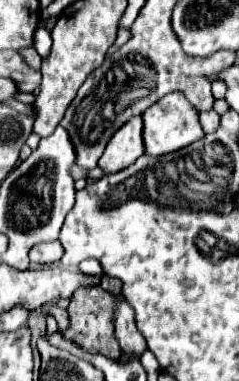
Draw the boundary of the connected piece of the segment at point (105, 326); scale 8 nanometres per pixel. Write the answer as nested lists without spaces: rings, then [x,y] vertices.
[[[81,286],[79,290],[73,292],[71,304],[69,304],[69,316],[71,316],[71,326],[63,334],[77,344],[85,346],[89,352],[101,352],[113,360],[121,356],[119,342],[115,338],[115,304],[117,304],[117,294],[105,292],[101,286]]]

